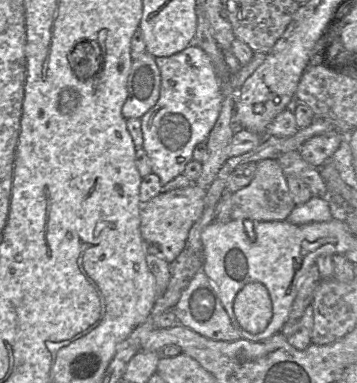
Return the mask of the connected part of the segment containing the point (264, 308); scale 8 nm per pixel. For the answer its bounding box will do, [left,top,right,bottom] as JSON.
[234,282,273,334]

